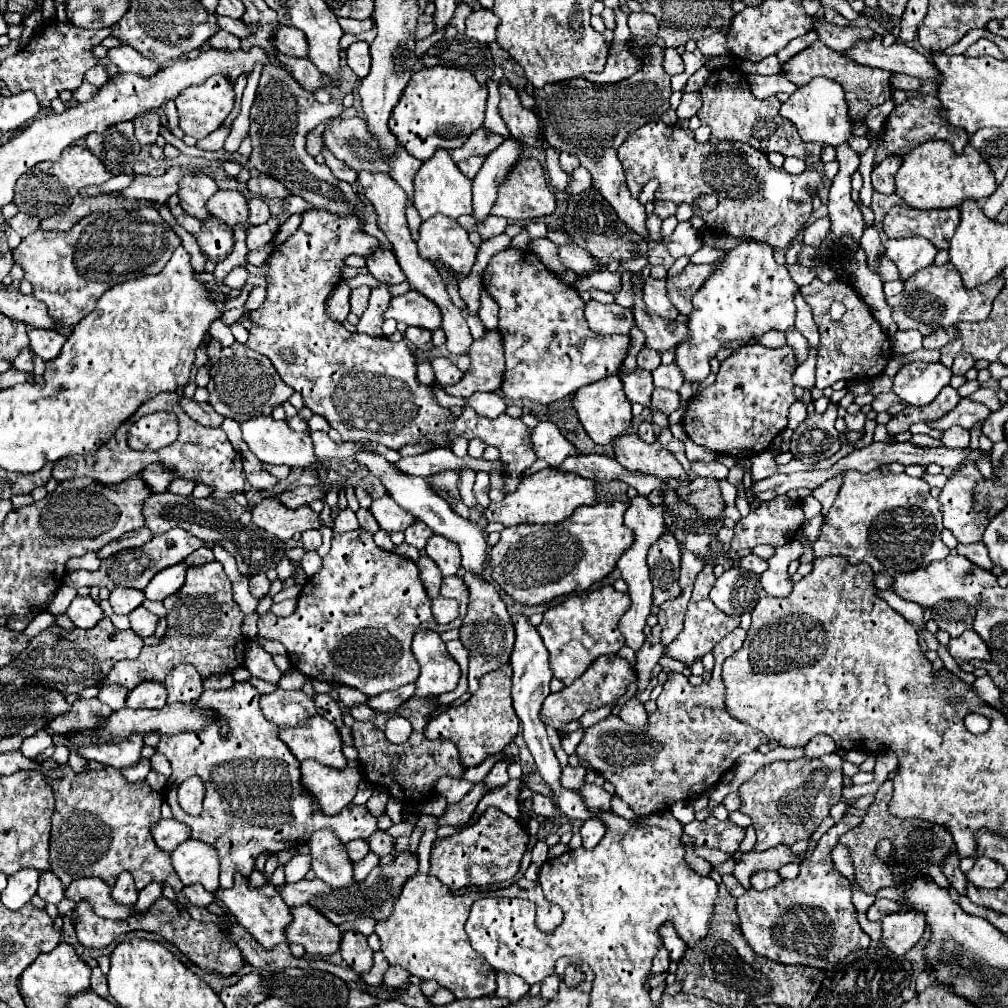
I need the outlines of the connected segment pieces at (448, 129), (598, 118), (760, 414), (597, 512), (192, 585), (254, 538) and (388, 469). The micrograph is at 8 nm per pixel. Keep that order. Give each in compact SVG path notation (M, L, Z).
M423 67L413 73L409 87L405 87L403 97L389 119L389 127L399 139L399 145L423 161L429 159L435 149L461 147L469 135L483 125L485 101L487 87L477 83L469 71L457 67Z
M649 45L649 59L645 59L645 67L621 83L593 85L581 77L535 91L535 113L545 125L545 141L559 151L577 155L581 167L593 175L595 189L611 203L617 217L647 243L649 233L645 227L645 207L633 199L625 187L625 173L617 159L617 149L629 133L649 121L657 121L669 109L669 75L663 71L661 63L663 49Z
M747 343L739 347L739 351L721 361L715 383L691 397L681 421L687 437L697 445L735 459L751 459L769 449L773 439L787 427L789 407L797 401L791 379L797 365L795 351L789 345L767 349L759 343Z
M595 503L577 507L575 513L557 525L515 525L501 531L499 543L491 549L493 579L515 601L525 605L549 603L555 597L585 591L607 577L619 557L633 545L633 531L623 525L629 503Z
M211 561L205 565L189 567L185 585L177 595L171 595L163 601L167 607L167 625L169 631L163 637L163 643L157 647L143 647L137 659L125 659L113 667L103 683L119 683L129 691L135 689L139 683L155 679L163 681L167 673L177 667L179 663L193 665L201 677L217 675L217 673L231 673L245 661L247 639L241 633L243 611L231 597L231 581L223 573L223 565L219 561Z
M155 493L153 499L149 499L149 503L145 503L145 521L147 521L147 529L153 535L163 535L165 531L169 531L173 527L179 527L179 529L185 529L191 535L203 539L205 543L221 545L225 551L229 551L235 557L239 571L243 575L253 575L261 569L263 571L275 569L287 551L287 545L283 541L261 531L255 523L241 525L239 521L235 521L231 517L231 513L221 503L217 503L211 497L195 499L193 495L183 497L183 495L173 495L173 493L159 493L159 495Z
M359 451L355 455L355 461L363 467L367 467L387 489L387 493L409 513L417 515L417 519L421 519L425 525L429 525L437 535L443 535L447 537L449 541L453 541L459 551L461 551L461 567L473 575L479 575L483 577L483 563L485 563L485 557L487 557L487 539L485 539L485 533L469 519L463 519L459 517L445 499L441 499L439 495L435 495L427 483L427 479L421 479L421 477L411 477L411 475L397 475L397 469L393 467L393 463L385 461L381 455L375 455L375 453L369 453L369 451Z

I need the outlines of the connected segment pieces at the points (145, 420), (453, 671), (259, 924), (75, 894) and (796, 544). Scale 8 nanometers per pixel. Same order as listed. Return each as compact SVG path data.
M153 413L139 419L129 429L129 445L133 449L157 451L177 439L177 417L173 413Z
M433 631L415 633L413 655L421 665L415 697L425 697L425 695L439 697L457 687L461 669L457 661L447 653L439 633Z
M235 873L235 883L231 889L217 889L215 891L217 899L237 917L239 925L245 927L265 949L273 949L275 945L287 941L285 939L285 927L291 923L291 915L289 915L289 907L283 903L281 895L277 893L277 889L267 883L263 887L251 889L249 887L249 877L243 877L241 873Z
M81 877L65 889L65 897L73 903L87 901L93 913L105 919L127 919L129 915L133 915L133 907L117 907L117 903L111 903L109 891L111 887L101 883L101 879L97 877Z
M789 541L785 547L779 547L777 553L767 561L769 569L761 575L761 587L771 597L787 597L793 591L791 575L787 573L787 565L803 555L801 541Z

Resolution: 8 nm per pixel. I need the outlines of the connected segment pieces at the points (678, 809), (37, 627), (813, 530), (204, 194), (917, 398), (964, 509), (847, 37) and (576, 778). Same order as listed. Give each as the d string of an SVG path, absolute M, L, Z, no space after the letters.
M677 801L671 805L669 809L673 813L673 817L679 821L679 823L687 823L687 821L693 821L693 805L691 801Z
M43 611L43 613L39 613L39 615L29 623L29 627L25 629L25 635L29 635L29 639L33 639L37 633L41 633L45 627L49 627L49 625L53 625L53 623L55 623L53 615L51 615L49 611Z
M819 515L813 519L804 521L802 530L806 534L807 538L813 544L820 534L820 529L823 524L823 516Z
M185 175L177 191L179 205L185 213L197 219L207 219L209 211L205 211L205 203L217 189L217 183L207 175Z
M909 363L893 379L893 393L907 405L929 405L949 385L951 369L943 363Z
M965 459L959 465L957 475L947 479L939 495L943 505L943 527L949 529L963 545L981 541L981 535L989 523L985 515L973 515L973 497L969 491L977 479L983 479L983 475L971 459Z
M813 19L813 27L819 33L819 39L827 47L831 47L833 51L839 51L839 53L849 51L857 41L875 37L875 31L869 27L837 27L837 25L829 25L825 19L821 19L821 21Z
M565 765L565 767L561 767L561 785L565 789L577 789L585 783L585 773L587 773L587 769L583 769L583 767Z

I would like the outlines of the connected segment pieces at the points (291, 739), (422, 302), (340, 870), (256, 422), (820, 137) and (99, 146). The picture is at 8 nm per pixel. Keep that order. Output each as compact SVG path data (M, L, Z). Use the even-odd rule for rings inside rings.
M321 715L295 727L279 727L279 739L293 751L299 761L319 759L335 769L343 769L347 759L341 753L341 737L331 721Z
M407 291L401 297L393 297L389 303L389 309L385 313L385 319L403 321L407 325L415 325L421 329L441 329L441 311L435 307L433 301L425 299L417 291Z
M327 827L315 831L309 841L311 849L311 869L319 879L323 879L331 887L349 887L353 885L353 863L339 841L339 837Z
M253 417L247 419L241 425L243 441L249 445L249 449L255 453L255 457L263 463L271 465L287 465L287 467L299 467L299 469L309 469L317 465L317 457L313 453L313 443L309 433L297 433L293 431L287 421L275 421L273 417Z
M815 77L807 85L797 87L797 91L781 105L781 115L797 127L803 141L817 141L821 145L837 147L851 135L851 121L847 115L843 87L827 77Z
M117 123L103 133L87 135L87 149L97 155L113 175L133 169L141 151L133 133L133 123Z

